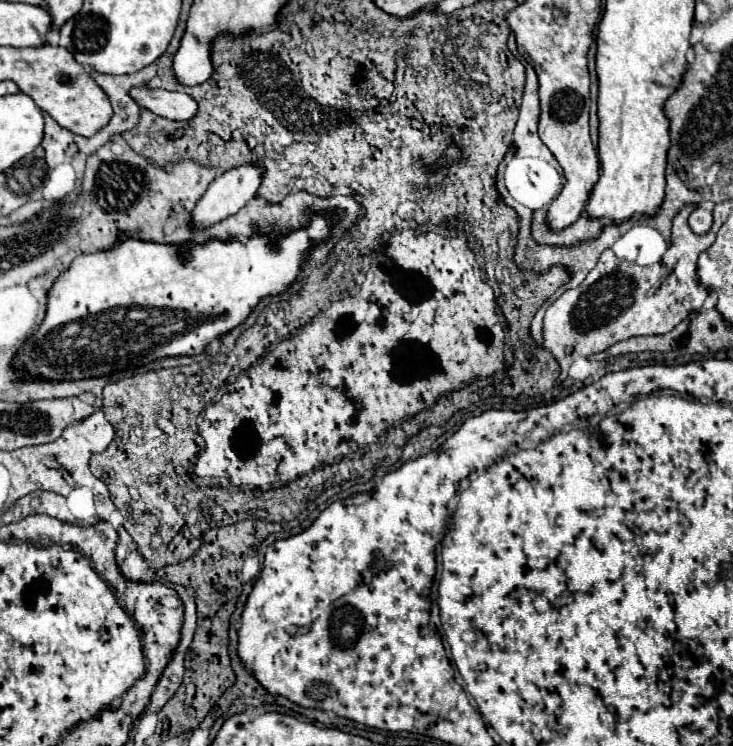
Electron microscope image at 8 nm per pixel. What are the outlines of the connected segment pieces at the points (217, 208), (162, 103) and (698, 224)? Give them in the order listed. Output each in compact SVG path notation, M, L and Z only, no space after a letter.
M240 166L216 176L192 210L192 228L208 228L244 208L256 196L260 174L262 168Z
M134 88L130 96L142 106L152 110L154 114L168 120L192 120L198 112L196 100L186 92L166 92L166 90L150 90L150 88Z
M698 206L698 208L692 210L692 214L688 218L688 224L696 234L706 234L710 230L710 226L712 226L712 212Z

